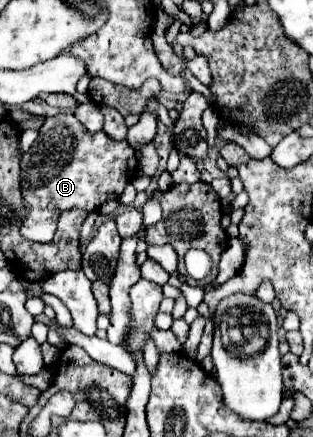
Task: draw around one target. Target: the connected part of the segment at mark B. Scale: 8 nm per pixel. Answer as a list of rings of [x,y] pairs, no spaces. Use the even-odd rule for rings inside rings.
[[[60,112],[46,118],[32,148],[20,162],[20,186],[26,216],[20,234],[34,242],[48,242],[54,236],[58,214],[78,208],[96,212],[106,200],[118,200],[138,168],[134,148],[122,140],[116,142],[104,132],[88,132],[72,112]]]

